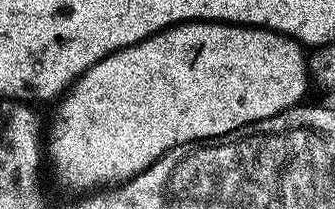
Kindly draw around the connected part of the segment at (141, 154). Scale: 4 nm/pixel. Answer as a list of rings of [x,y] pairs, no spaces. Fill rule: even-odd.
[[[208,20],[175,24],[136,46],[114,52],[92,65],[78,79],[72,91],[63,95],[57,105],[58,121],[50,136],[50,156],[59,174],[68,183],[86,188],[82,190],[117,186],[148,170],[148,166],[173,148],[195,142],[214,142],[299,107],[310,86],[312,88],[312,69],[307,49],[291,36],[270,28]]]

